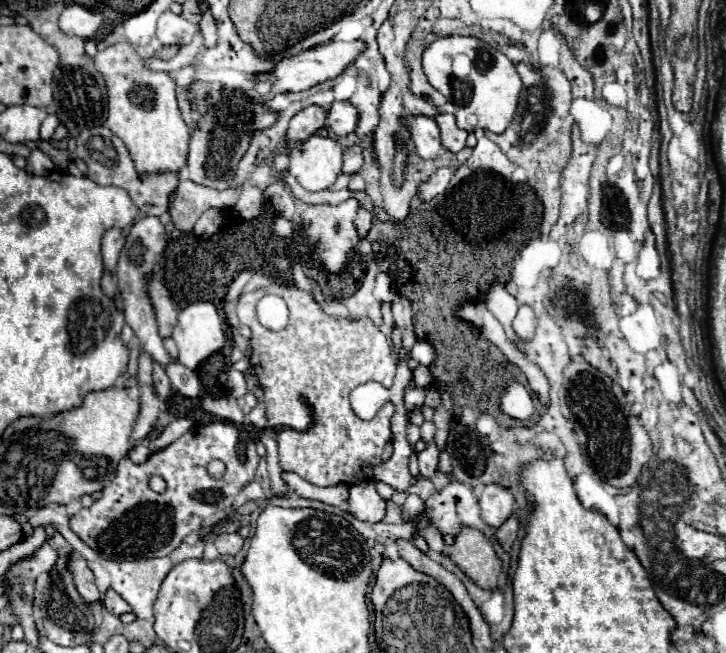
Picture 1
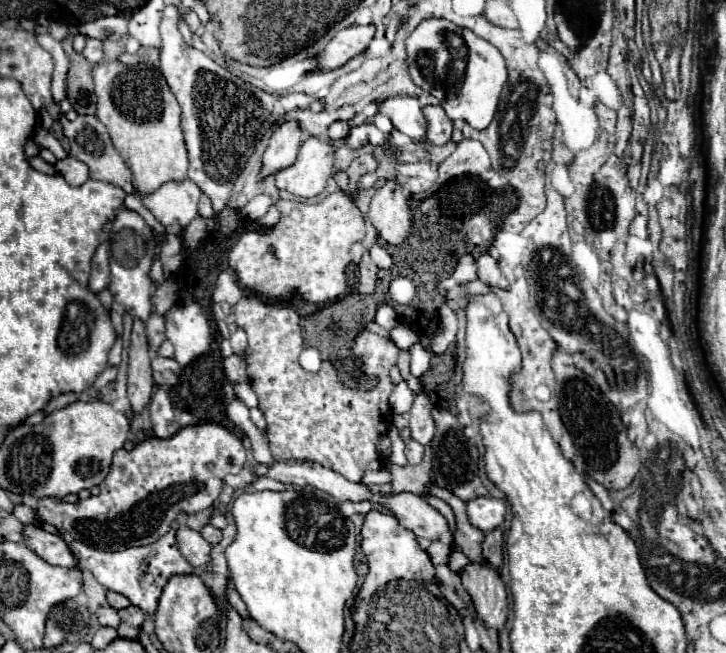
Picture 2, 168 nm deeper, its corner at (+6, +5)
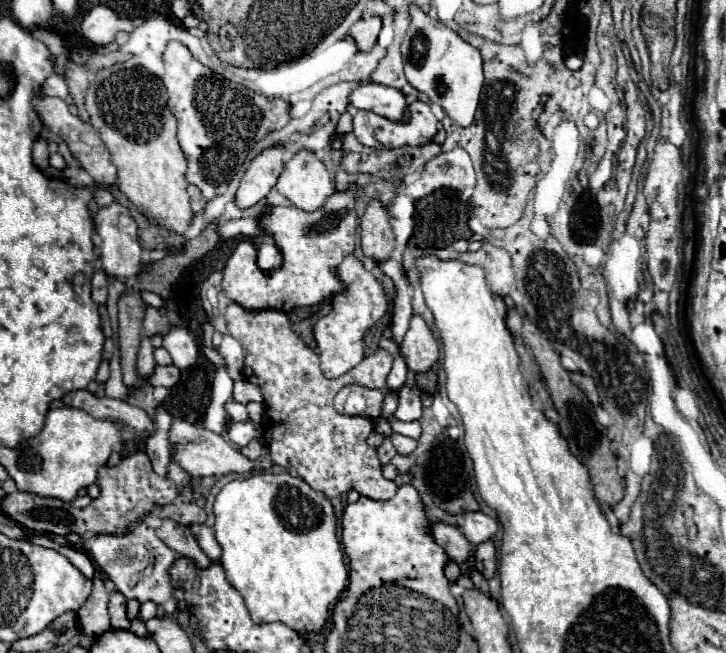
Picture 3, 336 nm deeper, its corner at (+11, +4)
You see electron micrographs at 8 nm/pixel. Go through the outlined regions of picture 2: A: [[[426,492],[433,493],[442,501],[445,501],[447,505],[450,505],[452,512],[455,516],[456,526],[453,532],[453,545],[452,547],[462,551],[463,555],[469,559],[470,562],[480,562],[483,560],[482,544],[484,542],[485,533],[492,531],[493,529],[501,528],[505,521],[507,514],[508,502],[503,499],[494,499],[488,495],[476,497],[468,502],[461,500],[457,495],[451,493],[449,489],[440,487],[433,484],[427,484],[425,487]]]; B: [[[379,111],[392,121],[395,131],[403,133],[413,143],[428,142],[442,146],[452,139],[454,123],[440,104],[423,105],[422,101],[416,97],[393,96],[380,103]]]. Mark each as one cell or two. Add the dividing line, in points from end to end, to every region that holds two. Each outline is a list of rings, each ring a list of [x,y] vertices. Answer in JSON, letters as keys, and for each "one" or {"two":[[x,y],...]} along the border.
{"A":{"two":[[467,502],[467,518],[484,533]]},"B":{"two":[[423,105],[421,111],[427,123],[425,141]]}}

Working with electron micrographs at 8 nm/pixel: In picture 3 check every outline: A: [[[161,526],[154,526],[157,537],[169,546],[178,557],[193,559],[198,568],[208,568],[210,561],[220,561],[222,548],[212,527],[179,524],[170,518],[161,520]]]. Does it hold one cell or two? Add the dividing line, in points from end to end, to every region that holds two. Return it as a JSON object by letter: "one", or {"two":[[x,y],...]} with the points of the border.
{"A":{"two":[[190,527],[189,530],[200,549],[210,560]]}}

